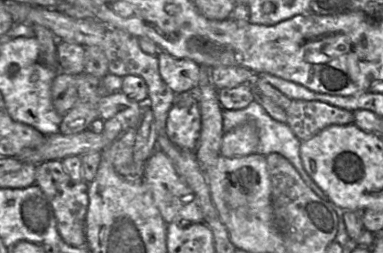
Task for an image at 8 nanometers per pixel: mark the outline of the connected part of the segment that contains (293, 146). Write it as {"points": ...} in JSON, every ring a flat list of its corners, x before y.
{"points":[[255,100,251,102,246,108,240,110,223,110,223,131,224,133,232,130,238,125,251,122,253,123,258,131,259,135,259,144,256,149,256,154,266,156,271,153,277,153,285,157,298,171,304,182,322,199,328,201,334,210,337,212,338,216,342,216,342,213,346,213,347,210,337,206,334,202,331,201,329,196,312,180,304,169,301,155,300,155,300,146,301,141,296,137,291,128,287,123,282,123,274,120,267,112,260,106]]}

